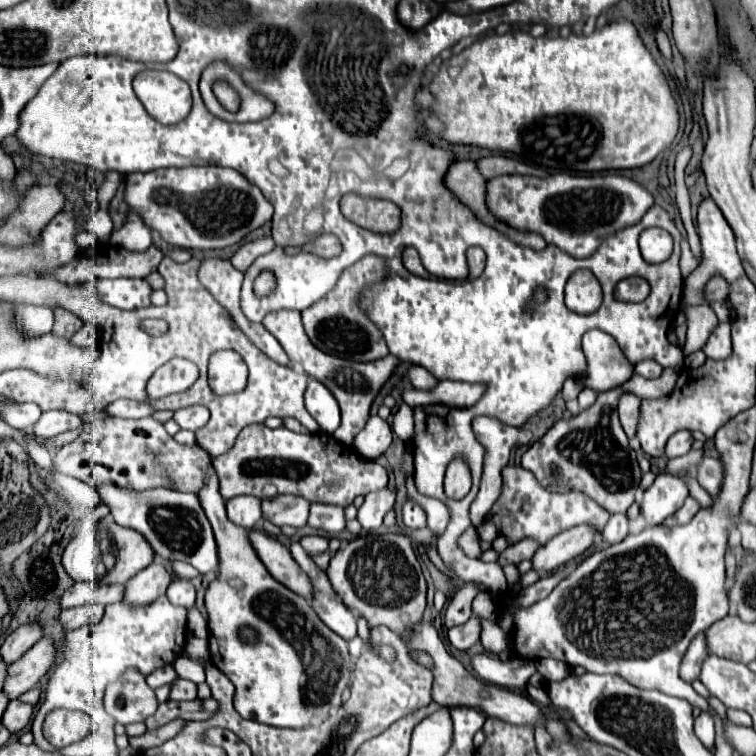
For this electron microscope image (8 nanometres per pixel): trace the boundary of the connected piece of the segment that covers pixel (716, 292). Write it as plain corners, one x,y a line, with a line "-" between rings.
712,277
712,295
708,295
706,299
726,299
726,291
728,285
722,277

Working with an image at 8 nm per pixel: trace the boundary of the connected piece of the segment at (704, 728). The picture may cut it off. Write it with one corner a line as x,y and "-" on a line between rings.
700,713
694,721
694,733
702,741
704,747
712,749
714,747
714,721
708,713

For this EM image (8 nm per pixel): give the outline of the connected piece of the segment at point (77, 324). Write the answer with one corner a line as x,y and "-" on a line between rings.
54,307
54,327
52,327
52,333
58,335
58,337
72,337
78,329
82,329
84,321
78,319
74,313
62,309
62,307

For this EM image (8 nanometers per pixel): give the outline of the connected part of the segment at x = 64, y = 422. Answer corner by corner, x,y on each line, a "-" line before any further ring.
50,409
50,411
44,411
42,417
38,419
38,423
34,423
32,427
32,433
36,437
54,437
54,435
60,435
68,429
78,429
82,425
82,419
74,413
68,413
64,409

